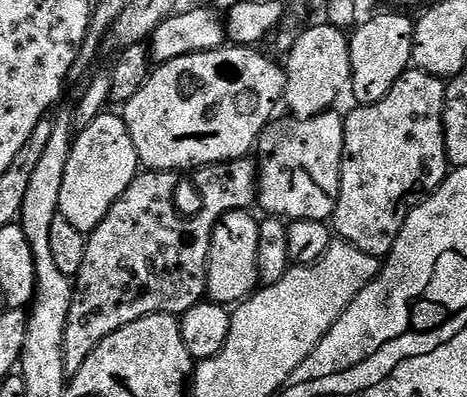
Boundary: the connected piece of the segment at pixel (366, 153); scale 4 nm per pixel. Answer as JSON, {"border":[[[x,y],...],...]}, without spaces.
{"border":[[[408,67],[401,75],[401,79],[397,79],[397,83],[393,83],[393,87],[389,91],[389,95],[385,95],[385,99],[381,99],[372,105],[361,105],[352,108],[352,113],[348,112],[346,114],[343,123],[343,166],[339,172],[339,202],[335,208],[333,229],[342,240],[348,241],[350,245],[361,251],[365,251],[365,255],[373,255],[380,259],[386,258],[395,245],[395,240],[405,223],[405,219],[417,206],[422,205],[425,198],[434,193],[435,188],[446,179],[449,172],[445,135],[443,134],[443,104],[446,101],[447,85],[440,78],[429,75],[420,69]]]}

